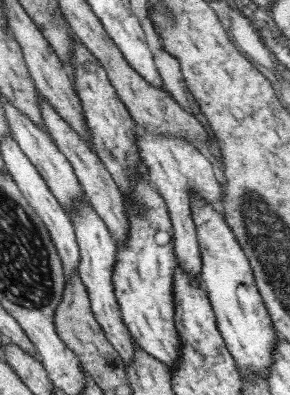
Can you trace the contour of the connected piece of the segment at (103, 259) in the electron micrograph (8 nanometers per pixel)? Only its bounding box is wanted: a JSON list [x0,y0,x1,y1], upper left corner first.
[69,200,134,369]

